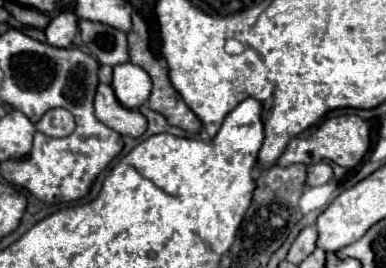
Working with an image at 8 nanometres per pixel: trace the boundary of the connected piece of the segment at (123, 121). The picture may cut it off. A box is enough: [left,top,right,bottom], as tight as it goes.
[93,83,147,137]

